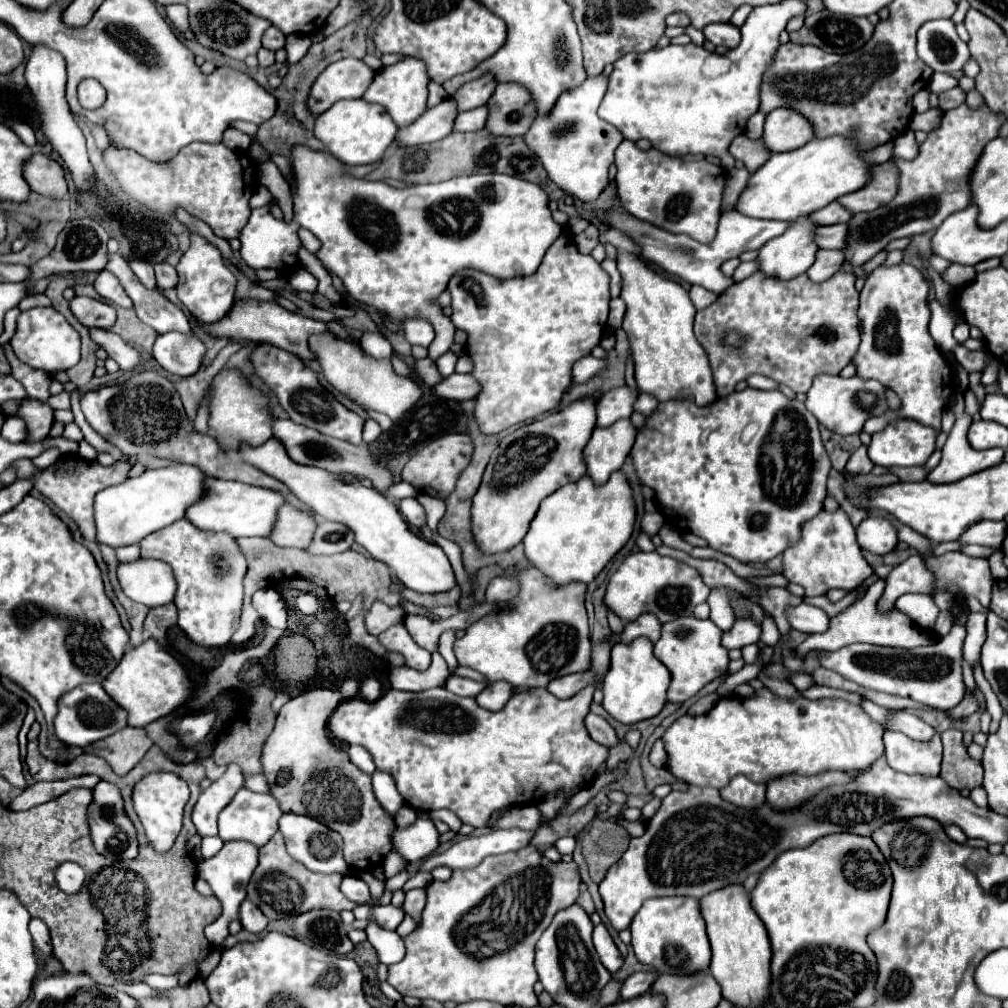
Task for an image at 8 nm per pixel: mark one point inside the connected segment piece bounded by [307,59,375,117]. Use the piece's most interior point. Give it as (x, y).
(347, 79)

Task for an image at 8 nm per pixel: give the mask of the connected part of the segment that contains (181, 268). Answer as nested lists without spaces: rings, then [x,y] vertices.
[[[191,233],[191,247],[181,257],[177,265],[179,283],[177,283],[177,297],[181,305],[201,323],[217,323],[221,321],[229,309],[233,307],[233,293],[235,293],[235,277],[223,265],[221,253],[209,245],[203,237]]]

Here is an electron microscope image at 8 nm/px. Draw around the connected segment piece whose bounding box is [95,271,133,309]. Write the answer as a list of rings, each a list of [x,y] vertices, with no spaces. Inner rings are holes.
[[[101,271],[101,273],[99,273],[99,277],[95,279],[95,291],[97,291],[103,299],[111,301],[111,303],[117,305],[117,307],[125,307],[125,309],[133,307],[133,301],[131,301],[129,295],[125,293],[125,289],[121,289],[121,283],[119,283],[117,277],[113,277],[109,271]]]

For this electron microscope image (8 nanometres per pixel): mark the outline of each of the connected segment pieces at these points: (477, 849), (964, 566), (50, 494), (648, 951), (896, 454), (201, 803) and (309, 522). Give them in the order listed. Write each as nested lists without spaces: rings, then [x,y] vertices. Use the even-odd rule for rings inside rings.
[[[519,827],[513,829],[491,829],[481,837],[463,837],[451,845],[441,855],[433,855],[423,863],[423,871],[431,871],[437,865],[447,865],[451,869],[469,869],[479,865],[483,857],[501,855],[509,851],[519,851],[529,845],[535,831],[525,831]]]
[[[955,551],[941,557],[929,557],[925,559],[925,565],[935,577],[931,595],[949,589],[957,603],[965,601],[967,597],[977,597],[983,607],[989,607],[993,575],[989,571],[987,559],[969,557]]]
[[[65,453],[65,455],[61,455],[57,459],[57,465],[49,465],[45,469],[35,467],[31,459],[17,459],[11,465],[11,469],[17,471],[17,479],[35,479],[35,489],[39,493],[43,493],[47,499],[51,499],[61,511],[65,511],[79,525],[79,533],[87,541],[93,541],[93,537],[95,537],[93,513],[91,513],[93,511],[95,493],[105,489],[105,487],[119,485],[119,483],[127,481],[131,467],[133,467],[133,463],[127,461],[127,459],[119,459],[113,465],[105,467],[99,461],[81,459],[77,453]]]
[[[693,897],[649,899],[631,923],[631,945],[639,963],[651,965],[657,973],[693,975],[705,973],[711,961],[711,949],[705,933],[705,921],[699,913],[699,901]]]
[[[893,419],[889,425],[873,433],[869,457],[875,465],[915,467],[923,465],[935,449],[937,433],[915,419]]]
[[[229,763],[227,771],[199,795],[199,801],[193,807],[193,823],[201,837],[217,835],[217,817],[241,785],[243,775],[239,765]]]
[[[283,505],[277,511],[277,519],[275,519],[275,525],[273,525],[269,539],[277,547],[305,549],[305,545],[309,545],[309,541],[313,537],[315,523],[317,523],[315,515],[293,509],[291,505]]]

